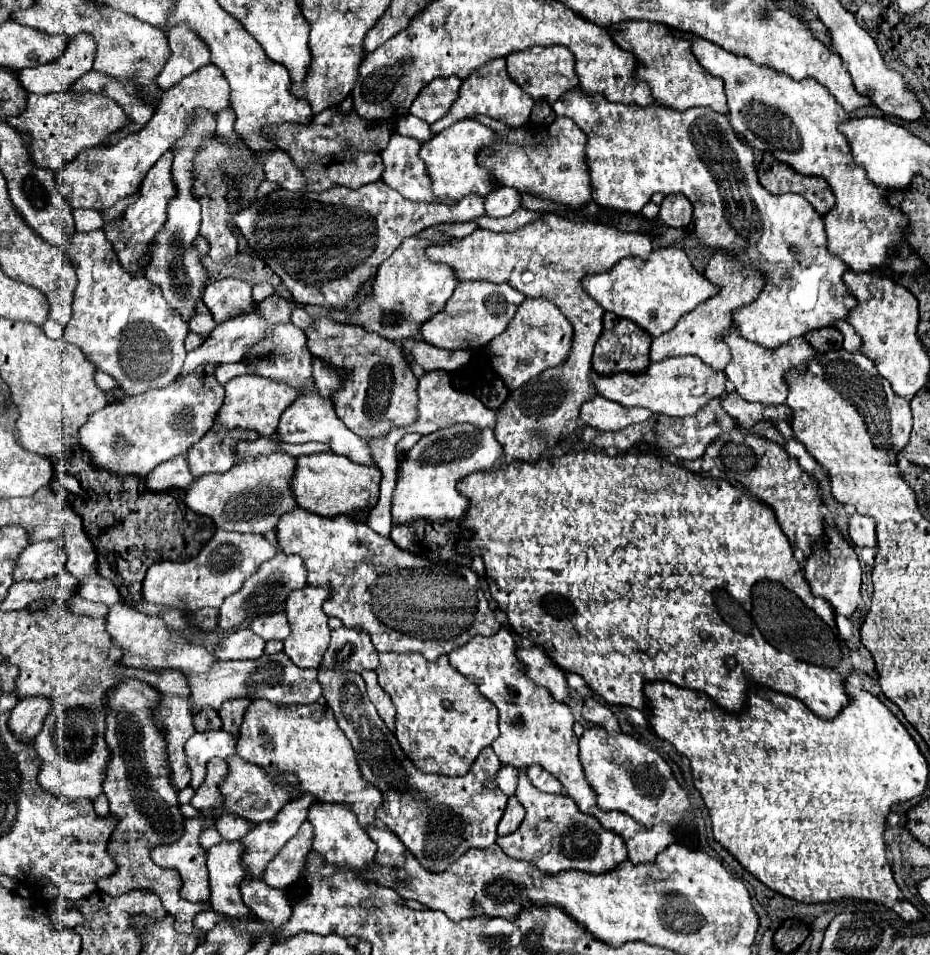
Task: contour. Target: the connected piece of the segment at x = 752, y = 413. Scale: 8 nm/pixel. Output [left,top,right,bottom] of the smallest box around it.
[720,390,766,430]

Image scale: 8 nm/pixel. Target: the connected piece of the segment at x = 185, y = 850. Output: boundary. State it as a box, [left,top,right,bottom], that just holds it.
[152,810,214,902]

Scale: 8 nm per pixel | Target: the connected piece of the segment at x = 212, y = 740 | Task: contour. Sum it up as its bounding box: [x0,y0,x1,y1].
[186,730,238,790]

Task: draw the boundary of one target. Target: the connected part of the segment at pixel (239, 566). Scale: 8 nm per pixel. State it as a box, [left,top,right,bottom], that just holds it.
[144,530,276,612]

